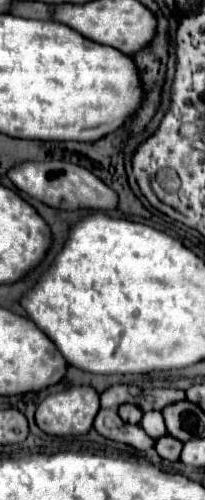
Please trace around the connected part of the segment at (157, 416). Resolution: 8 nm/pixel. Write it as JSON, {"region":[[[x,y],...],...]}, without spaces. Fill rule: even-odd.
{"region":[[[160,411],[144,413],[140,425],[142,425],[142,429],[144,429],[150,437],[154,437],[154,441],[160,439],[160,437],[164,437],[164,435],[168,433],[168,431],[166,431],[166,425],[164,425],[164,417],[162,417]]]}

